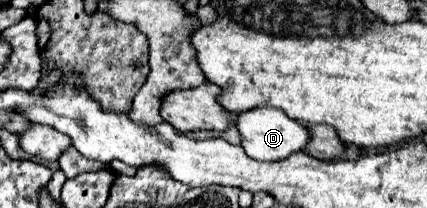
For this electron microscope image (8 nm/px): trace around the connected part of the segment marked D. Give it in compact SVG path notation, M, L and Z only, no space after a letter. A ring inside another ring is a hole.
M268 106L242 112L238 116L238 126L236 128L242 134L244 152L250 158L256 158L256 160L284 160L290 154L304 150L306 144L312 140L308 124L300 124L298 120L288 118L282 110L268 108Z

